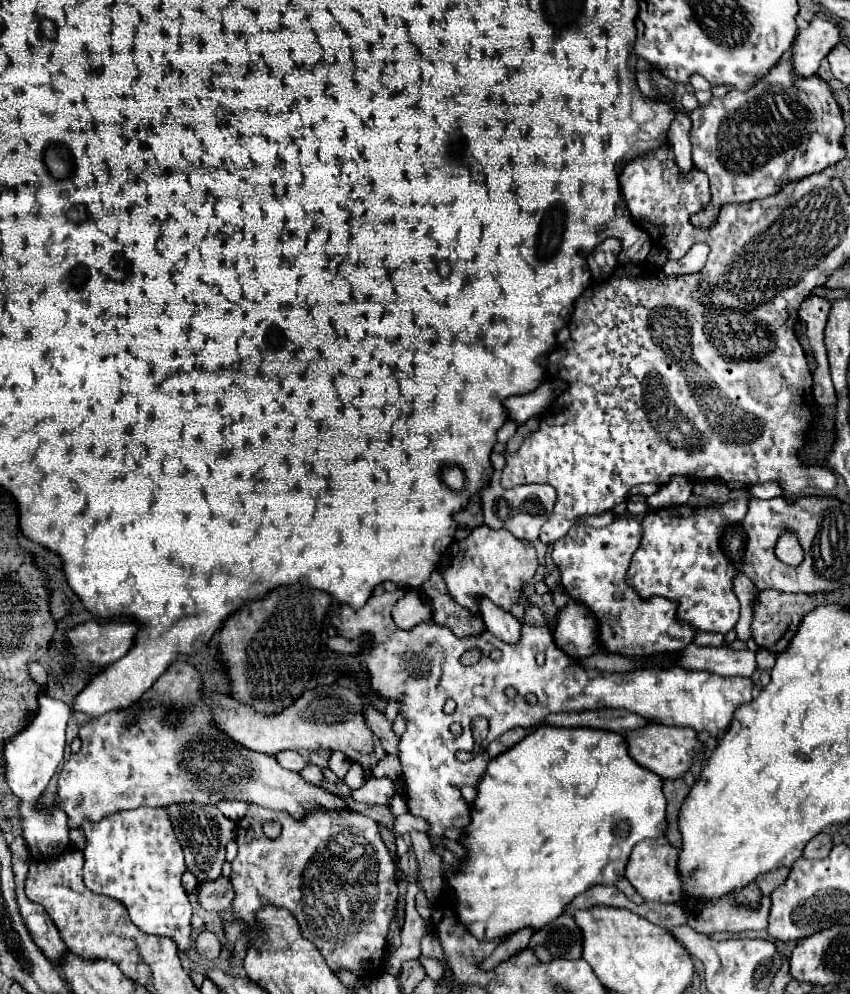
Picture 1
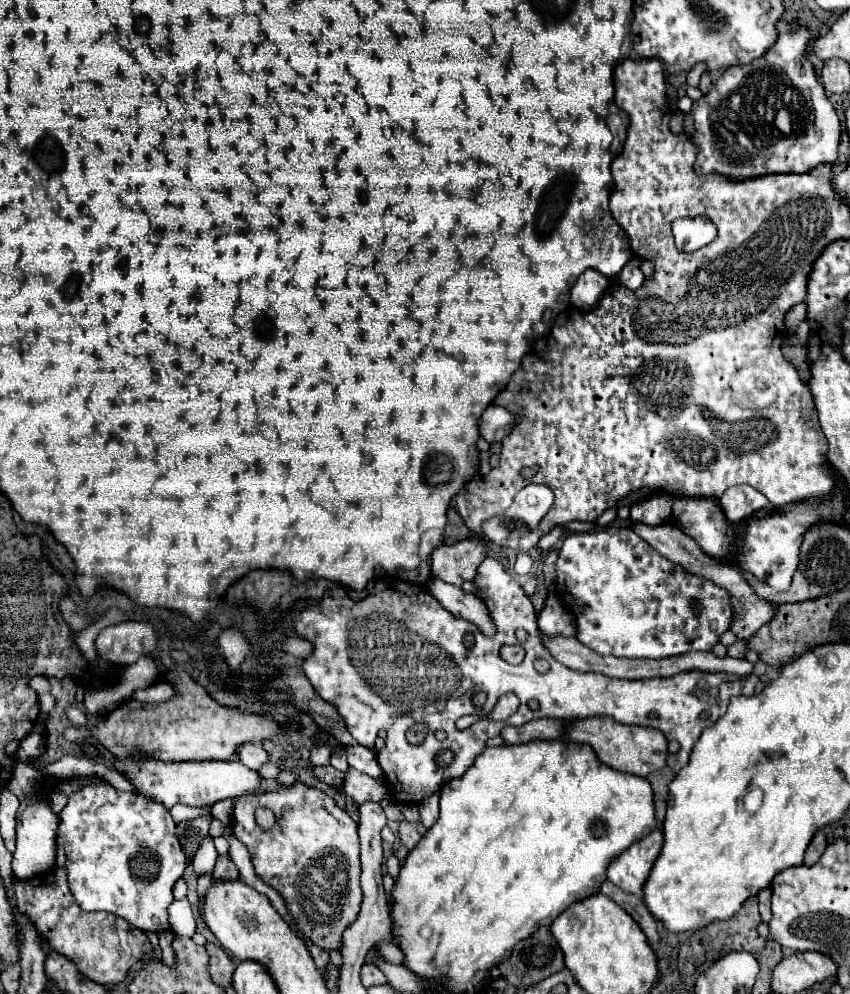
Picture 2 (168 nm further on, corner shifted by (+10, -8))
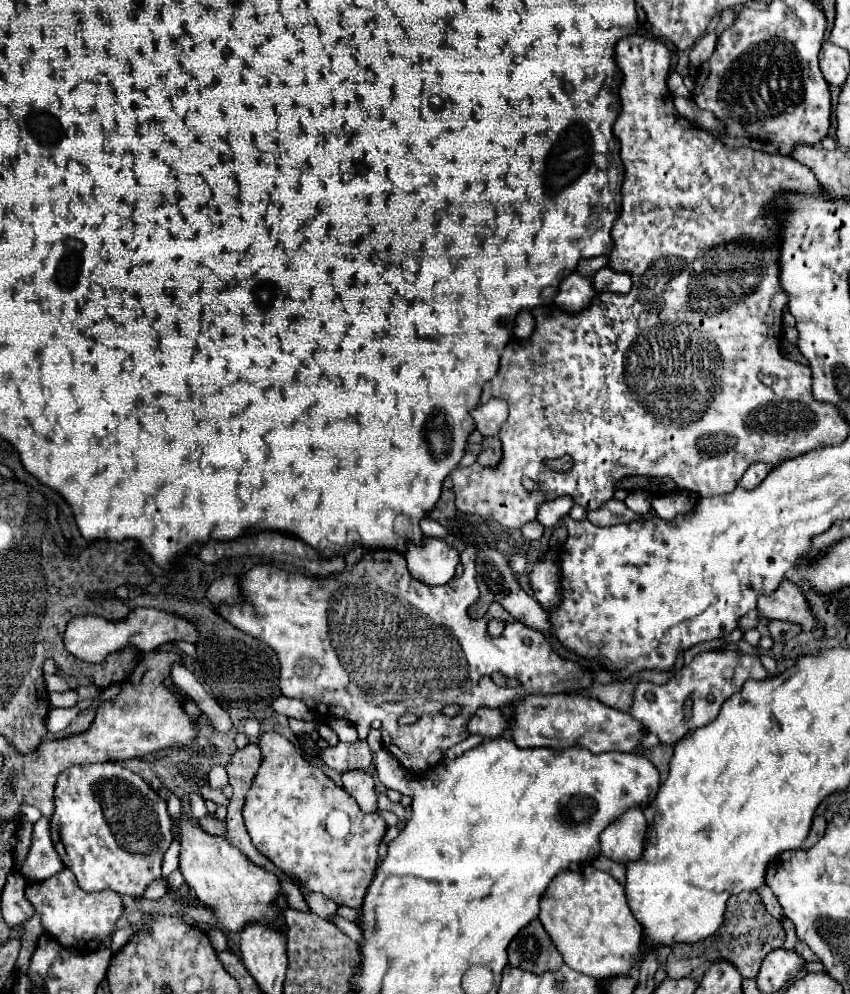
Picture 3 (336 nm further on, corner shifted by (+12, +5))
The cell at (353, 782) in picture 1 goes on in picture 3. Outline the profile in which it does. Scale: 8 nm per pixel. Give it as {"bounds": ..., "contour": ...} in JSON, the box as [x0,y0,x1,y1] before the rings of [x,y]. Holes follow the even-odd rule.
{"bounds":[317,722,338,746],"contour":[[[319,722],[317,731],[320,736],[326,740],[329,746],[334,746],[338,743],[336,733],[328,726],[327,723]]]}

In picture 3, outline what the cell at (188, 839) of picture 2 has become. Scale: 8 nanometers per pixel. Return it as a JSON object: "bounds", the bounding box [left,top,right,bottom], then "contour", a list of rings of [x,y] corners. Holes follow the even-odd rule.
{"bounds":[210,766,228,788],"contour":[[[224,766],[210,768],[210,786],[212,788],[224,788],[228,784],[228,774]]]}

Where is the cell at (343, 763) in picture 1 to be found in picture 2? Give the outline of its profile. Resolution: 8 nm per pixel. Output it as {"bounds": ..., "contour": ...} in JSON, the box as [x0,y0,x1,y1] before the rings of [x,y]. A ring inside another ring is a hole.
{"bounds":[310,745,332,765],"contour":[[[318,745],[310,751],[310,763],[312,765],[328,765],[330,757],[332,757],[332,751],[326,745]]]}

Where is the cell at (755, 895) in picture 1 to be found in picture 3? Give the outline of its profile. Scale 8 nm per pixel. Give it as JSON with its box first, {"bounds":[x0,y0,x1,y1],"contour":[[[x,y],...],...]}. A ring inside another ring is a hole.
{"bounds":[666,892,786,978],"contour":[[[740,892],[728,900],[724,924],[716,934],[712,934],[706,940],[700,940],[698,944],[676,944],[672,948],[672,952],[668,954],[668,960],[666,960],[666,972],[672,978],[684,978],[692,970],[700,968],[702,964],[712,964],[716,960],[724,960],[724,962],[734,964],[740,970],[742,978],[756,978],[760,962],[774,948],[780,948],[784,944],[784,938],[786,938],[786,934],[784,934],[782,922],[772,918],[766,912],[758,892]]]}

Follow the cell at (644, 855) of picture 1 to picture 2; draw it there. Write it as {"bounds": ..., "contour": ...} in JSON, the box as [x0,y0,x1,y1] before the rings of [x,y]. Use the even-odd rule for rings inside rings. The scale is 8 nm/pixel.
{"bounds":[608,831,664,897],"contour":[[[652,831],[642,841],[628,847],[618,859],[608,867],[608,879],[620,889],[644,897],[644,883],[650,877],[650,871],[662,851],[664,837],[660,831]]]}

